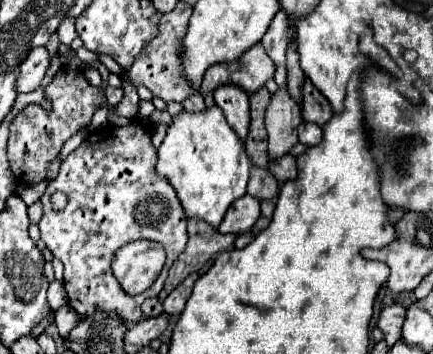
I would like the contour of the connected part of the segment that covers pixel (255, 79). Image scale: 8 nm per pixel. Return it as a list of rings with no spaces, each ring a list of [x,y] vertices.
[[[257,43],[253,49],[243,53],[241,61],[235,63],[219,63],[207,69],[201,85],[201,95],[213,93],[221,85],[237,85],[243,87],[245,93],[259,91],[269,79],[273,79],[275,65],[265,53],[263,45]]]

